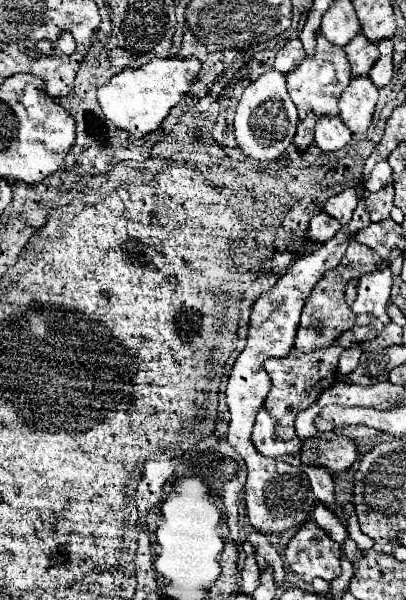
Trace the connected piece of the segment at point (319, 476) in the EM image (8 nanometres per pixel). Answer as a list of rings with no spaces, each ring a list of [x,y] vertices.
[[[302,465],[304,467],[304,473],[308,475],[310,479],[310,485],[312,485],[312,491],[314,495],[326,503],[332,511],[336,511],[338,517],[342,517],[342,511],[340,511],[340,505],[334,501],[334,483],[332,483],[332,477],[326,469],[320,469],[320,465]]]

